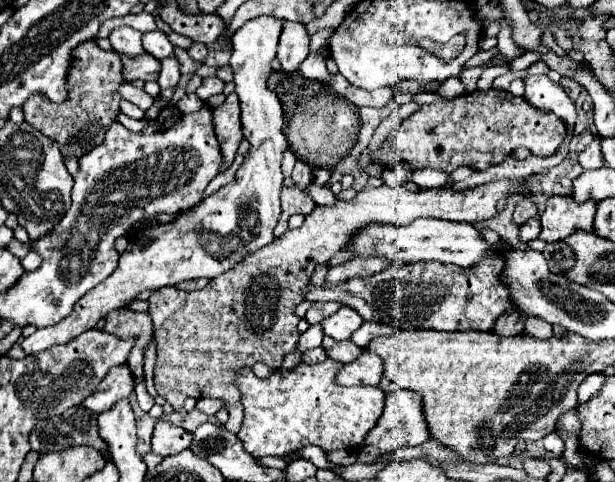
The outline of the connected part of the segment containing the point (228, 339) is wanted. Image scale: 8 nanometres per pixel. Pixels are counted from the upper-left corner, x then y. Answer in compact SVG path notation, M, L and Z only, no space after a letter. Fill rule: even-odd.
M530 177L520 179L500 179L490 181L472 189L454 191L452 187L440 189L418 189L410 191L406 187L390 187L382 185L378 189L362 189L356 199L352 201L336 201L332 207L316 205L310 215L306 215L304 225L300 229L288 229L278 241L254 251L234 269L226 271L226 275L218 275L210 279L204 289L198 291L178 291L174 287L156 289L148 303L148 313L154 323L154 339L158 343L158 361L154 367L154 385L160 397L174 405L176 411L182 409L186 397L210 397L218 399L226 405L230 417L226 421L226 429L238 433L242 425L242 403L238 399L238 389L230 379L234 379L234 371L240 365L256 365L264 363L270 369L280 369L282 361L288 353L298 347L300 331L298 321L300 317L294 315L298 303L302 303L302 287L314 275L314 267L318 263L328 263L336 251L346 247L358 231L366 229L368 225L410 225L420 217L434 217L434 219L448 219L448 221L468 221L478 223L494 217L498 213L496 205L500 199L510 199L516 195L524 195L526 187L530 185Z

